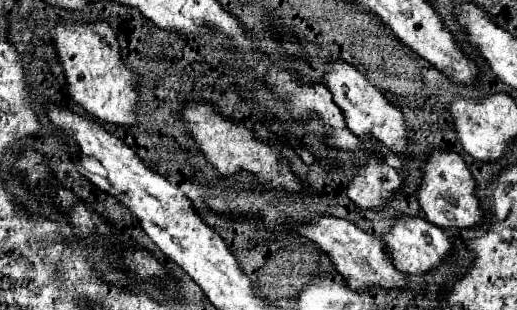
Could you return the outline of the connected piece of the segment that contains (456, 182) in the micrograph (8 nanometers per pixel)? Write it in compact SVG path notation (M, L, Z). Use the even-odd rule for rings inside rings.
M435 150L429 162L425 164L425 176L423 176L423 184L417 196L431 224L443 230L447 228L465 230L465 228L477 228L483 222L483 210L479 206L475 188L477 188L475 178L459 154Z

